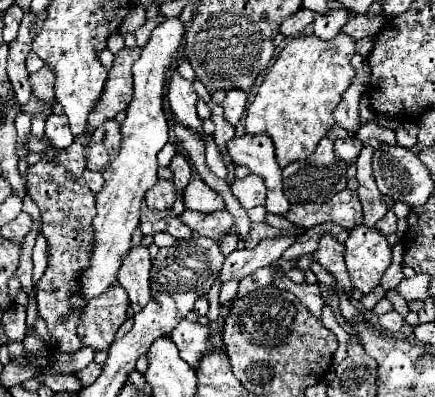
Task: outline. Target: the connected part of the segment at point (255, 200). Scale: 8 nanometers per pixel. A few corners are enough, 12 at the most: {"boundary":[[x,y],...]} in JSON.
{"boundary":[[257,175],[235,181],[231,191],[245,209],[265,203],[265,183]]}

